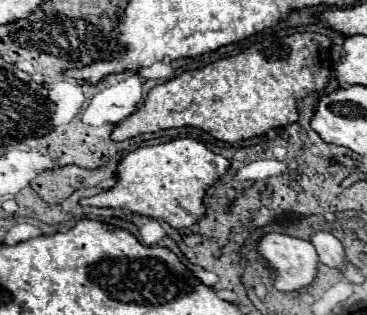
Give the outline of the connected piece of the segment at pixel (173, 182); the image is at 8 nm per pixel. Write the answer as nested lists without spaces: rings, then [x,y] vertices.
[[[174,139],[156,147],[140,147],[118,163],[118,183],[96,197],[82,199],[82,205],[94,207],[122,207],[132,213],[162,219],[176,229],[184,229],[200,221],[206,213],[206,191],[226,175],[230,161],[212,153],[196,139]]]

